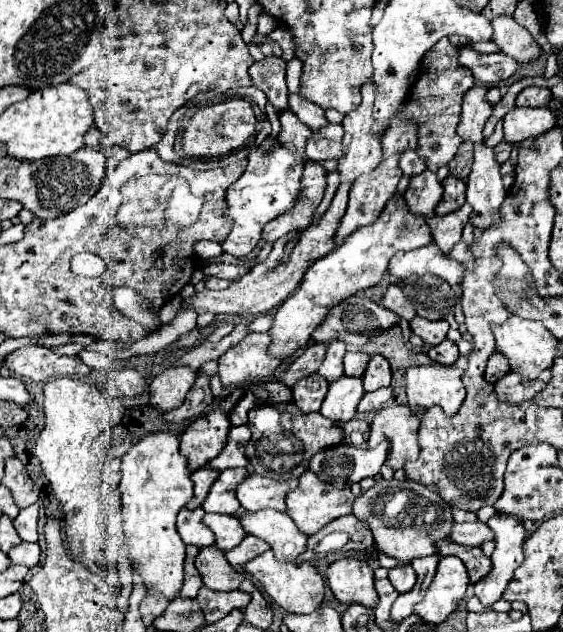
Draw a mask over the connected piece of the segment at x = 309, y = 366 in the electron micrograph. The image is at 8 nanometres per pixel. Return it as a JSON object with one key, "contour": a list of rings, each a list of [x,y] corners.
{"contour":[[[321,342],[305,348],[305,352],[301,356],[297,356],[277,380],[283,382],[285,386],[293,386],[295,380],[299,380],[301,376],[309,376],[309,374],[317,372],[319,362],[323,362],[323,356],[325,356],[325,344],[321,344]]]}

